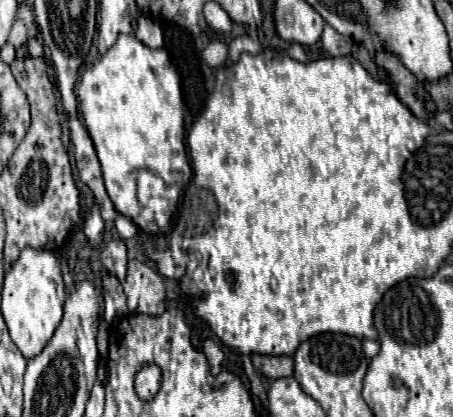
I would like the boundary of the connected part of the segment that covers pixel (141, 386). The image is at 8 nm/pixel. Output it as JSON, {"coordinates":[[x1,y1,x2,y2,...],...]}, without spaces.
{"coordinates":[[142,364,142,368,136,372,136,394,140,400,152,400,156,392,160,390,162,372,156,364]]}

